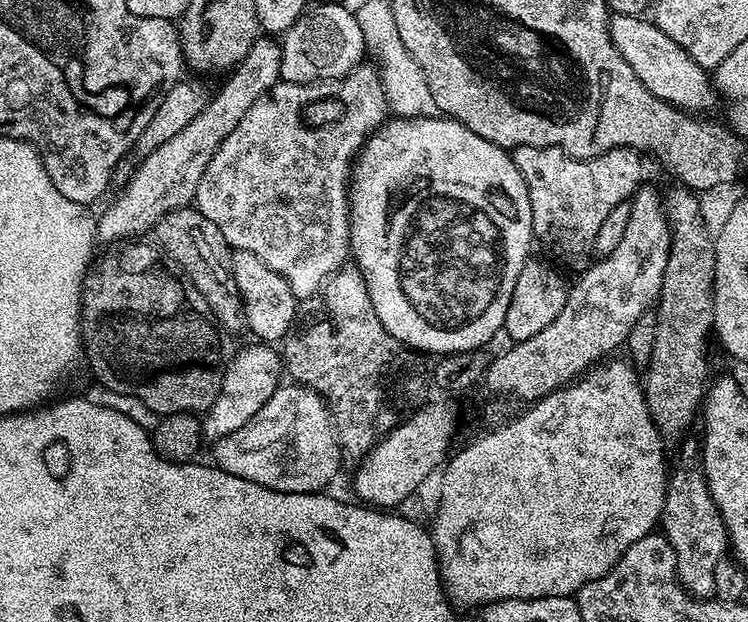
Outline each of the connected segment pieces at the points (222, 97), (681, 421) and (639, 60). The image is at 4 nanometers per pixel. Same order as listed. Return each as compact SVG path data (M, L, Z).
M259 36L247 51L246 58L231 71L230 79L190 122L169 141L143 157L128 186L102 214L97 217L96 237L99 243L132 240L146 231L153 231L158 221L174 209L189 207L197 194L202 174L218 146L246 116L250 106L280 80L280 47L270 36Z
M676 186L663 193L664 213L668 219L668 229L672 235L672 245L666 258L666 270L662 274L660 299L655 305L657 314L657 337L654 340L653 356L646 375L643 377L644 397L656 423L656 429L661 437L683 437L692 419L697 419L698 409L706 395L708 376L708 335L711 337L716 323L716 304L714 296L714 281L716 279L716 246L713 233L708 233L708 224L704 221L704 212L700 209L701 197L691 188Z
M617 12L609 19L608 33L618 54L622 54L622 58L626 58L626 62L630 62L630 70L634 70L634 74L638 74L638 82L642 82L642 86L646 86L646 90L650 90L650 94L654 94L666 103L672 104L675 108L682 108L686 112L707 113L704 111L714 107L716 100L718 101L713 77L702 66L698 66L698 62L694 62L694 58L690 58L690 54L686 54L686 50L682 50L682 46L678 46L678 42L674 42L674 38L662 34L662 30L656 23L651 19L643 19L646 19L643 15L624 12Z

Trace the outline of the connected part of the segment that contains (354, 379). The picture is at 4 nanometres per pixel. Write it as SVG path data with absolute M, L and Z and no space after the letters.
M355 266L339 268L319 292L299 301L296 322L282 341L282 360L287 375L289 372L295 383L316 392L334 413L340 450L345 461L363 460L392 431L392 416L384 416L384 408L380 408L380 392L385 389L380 375L391 362L392 351L397 351L397 348L396 339L388 333L386 326L382 326L382 322L378 322L378 314L374 314L374 302L370 302L364 277Z

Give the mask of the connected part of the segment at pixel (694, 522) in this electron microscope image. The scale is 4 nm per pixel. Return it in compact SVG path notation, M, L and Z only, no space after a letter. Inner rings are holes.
M685 439L680 448L680 461L676 469L666 476L664 505L660 515L659 527L662 535L670 542L676 559L676 577L691 596L697 600L709 601L715 597L714 570L718 562L725 559L729 551L728 531L720 517L718 506L708 489L708 480L704 477L698 444Z

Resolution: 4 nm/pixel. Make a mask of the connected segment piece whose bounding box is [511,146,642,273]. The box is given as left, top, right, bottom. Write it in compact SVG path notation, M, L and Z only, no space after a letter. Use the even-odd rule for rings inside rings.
M522 146L515 149L511 153L512 161L518 166L518 170L522 174L522 178L526 182L526 190L530 194L530 206L532 207L532 235L537 245L544 244L544 248L548 252L553 252L562 263L568 268L576 268L577 273L584 272L590 267L590 259L593 255L596 239L598 238L598 229L602 227L602 222L606 219L606 214L610 214L610 210L614 210L614 206L625 203L635 193L636 189L641 187L640 180L640 160L641 153L634 148L612 148L609 152L603 152L601 156L595 156L589 160L575 160L572 156L567 156L561 148L539 148L538 146Z

